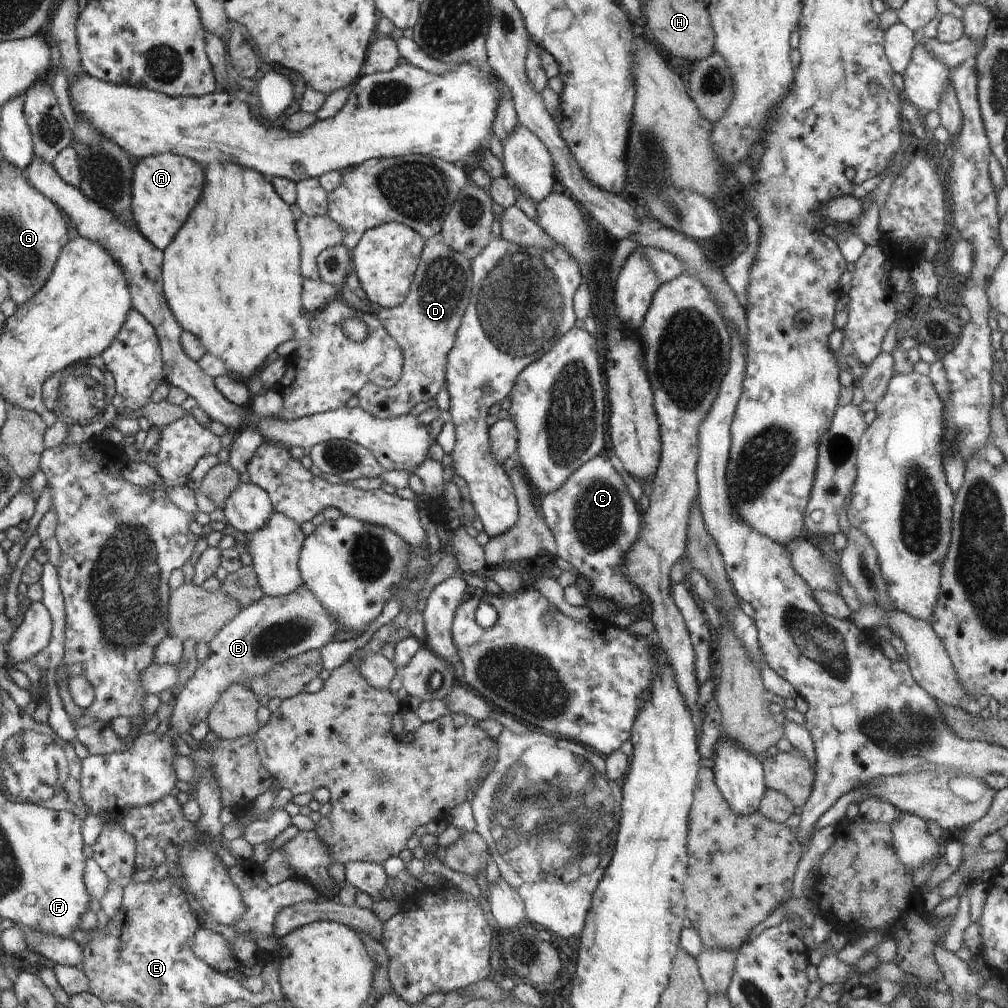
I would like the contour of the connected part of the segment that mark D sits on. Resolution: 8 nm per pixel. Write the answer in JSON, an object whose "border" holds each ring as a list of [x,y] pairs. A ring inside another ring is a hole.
{"border":[[[436,234],[432,238],[425,240],[425,246],[420,256],[419,264],[414,274],[410,291],[402,305],[390,309],[380,310],[376,314],[376,318],[392,338],[396,338],[400,347],[404,350],[404,365],[402,376],[392,387],[376,386],[372,382],[364,384],[356,396],[360,401],[359,408],[366,410],[368,414],[372,414],[375,418],[388,419],[397,418],[410,413],[420,402],[428,403],[440,392],[441,386],[445,384],[446,364],[448,362],[448,354],[454,347],[457,331],[462,323],[462,316],[467,310],[470,296],[473,273],[471,261],[468,256],[464,256],[462,252],[452,250],[442,234]]]}

